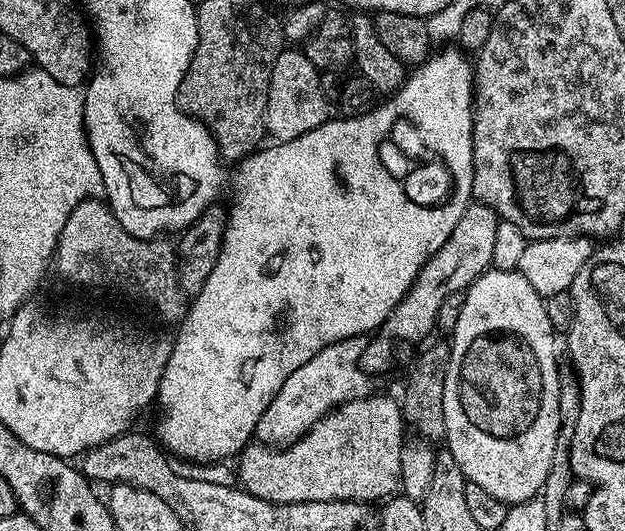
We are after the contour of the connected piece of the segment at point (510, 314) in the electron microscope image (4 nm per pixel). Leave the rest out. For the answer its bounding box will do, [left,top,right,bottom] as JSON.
[444,267,561,506]

